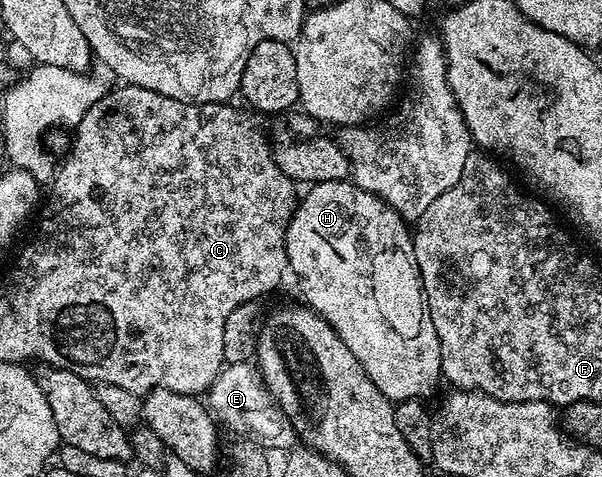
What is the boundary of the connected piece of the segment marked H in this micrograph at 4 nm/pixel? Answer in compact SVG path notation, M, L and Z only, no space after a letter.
M351 180L313 184L307 191L309 193L305 197L303 194L302 200L297 204L296 212L292 214L292 221L288 224L288 234L286 235L288 264L291 272L293 274L296 272L296 277L300 280L301 287L304 288L305 299L303 298L303 300L306 302L307 308L314 310L319 317L330 323L330 327L334 327L334 331L342 339L342 343L346 343L346 347L350 347L350 351L354 351L354 359L358 359L358 363L362 363L362 367L366 371L366 375L370 375L374 387L378 387L378 391L382 391L382 395L386 395L389 401L399 403L423 398L423 393L436 380L439 382L442 377L440 344L438 343L438 331L434 331L434 323L430 319L428 301L424 297L424 284L418 271L409 226L404 218L396 214L382 199L378 199L370 191L362 191L362 187L353 185Z

